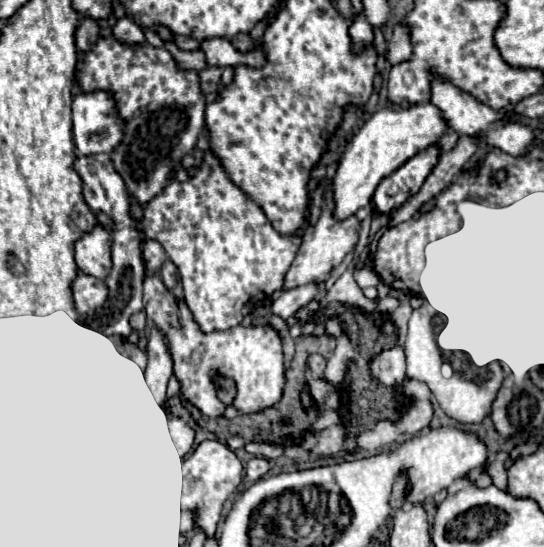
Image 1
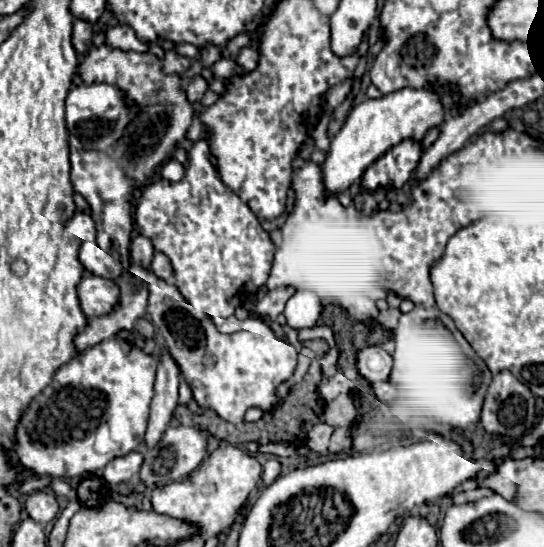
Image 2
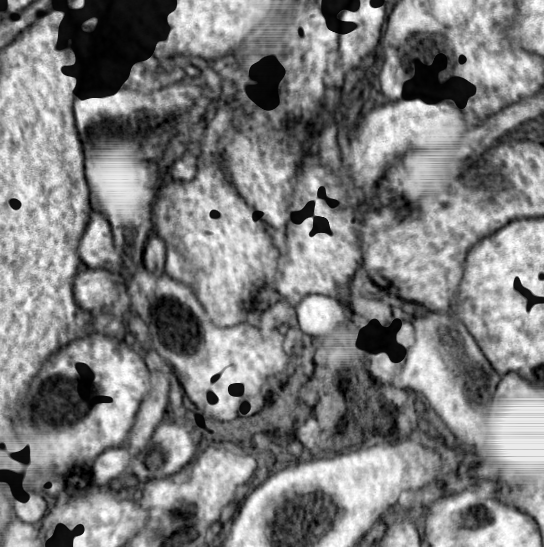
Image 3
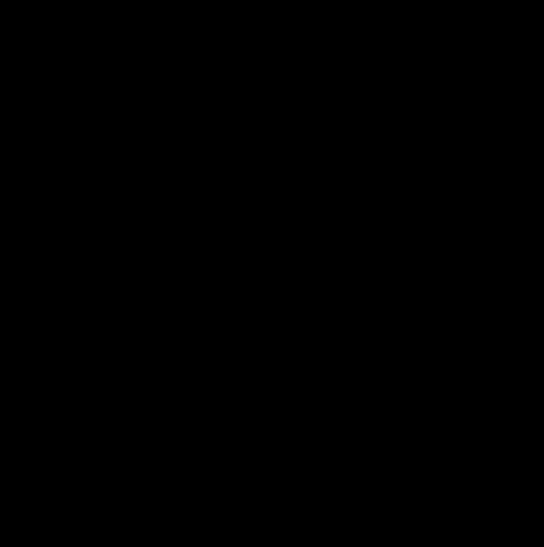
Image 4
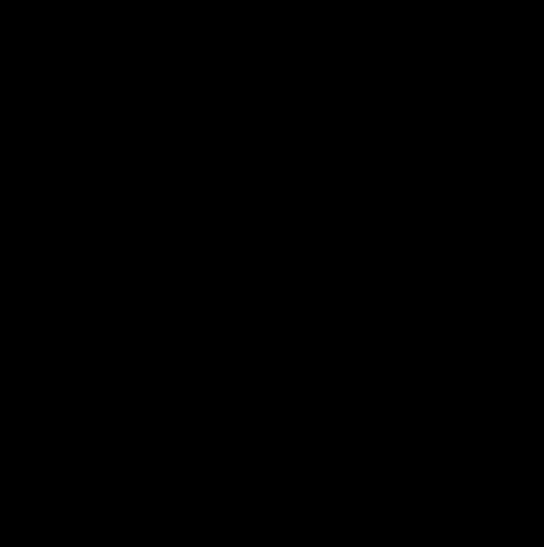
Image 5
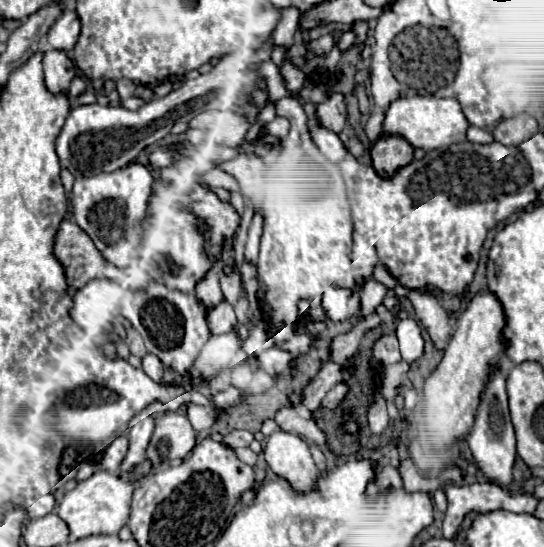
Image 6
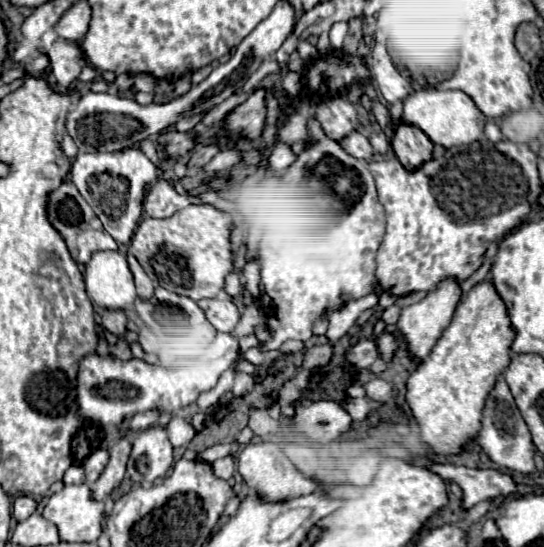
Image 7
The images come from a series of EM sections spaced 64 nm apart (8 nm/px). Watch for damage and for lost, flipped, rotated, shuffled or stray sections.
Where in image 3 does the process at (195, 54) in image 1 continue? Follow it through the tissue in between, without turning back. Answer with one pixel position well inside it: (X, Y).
(167, 79)

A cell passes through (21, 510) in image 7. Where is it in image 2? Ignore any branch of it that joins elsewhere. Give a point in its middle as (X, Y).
(41, 506)

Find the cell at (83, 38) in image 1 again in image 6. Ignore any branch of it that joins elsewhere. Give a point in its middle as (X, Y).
(60, 70)

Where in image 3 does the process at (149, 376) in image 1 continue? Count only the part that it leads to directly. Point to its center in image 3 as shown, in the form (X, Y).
(152, 411)

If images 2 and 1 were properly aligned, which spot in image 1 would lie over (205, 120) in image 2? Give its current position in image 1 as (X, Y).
(216, 120)

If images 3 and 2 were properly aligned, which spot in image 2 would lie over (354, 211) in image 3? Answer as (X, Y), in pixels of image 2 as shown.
(345, 194)

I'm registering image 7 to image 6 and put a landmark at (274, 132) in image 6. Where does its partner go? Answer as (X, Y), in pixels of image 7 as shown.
(284, 142)

